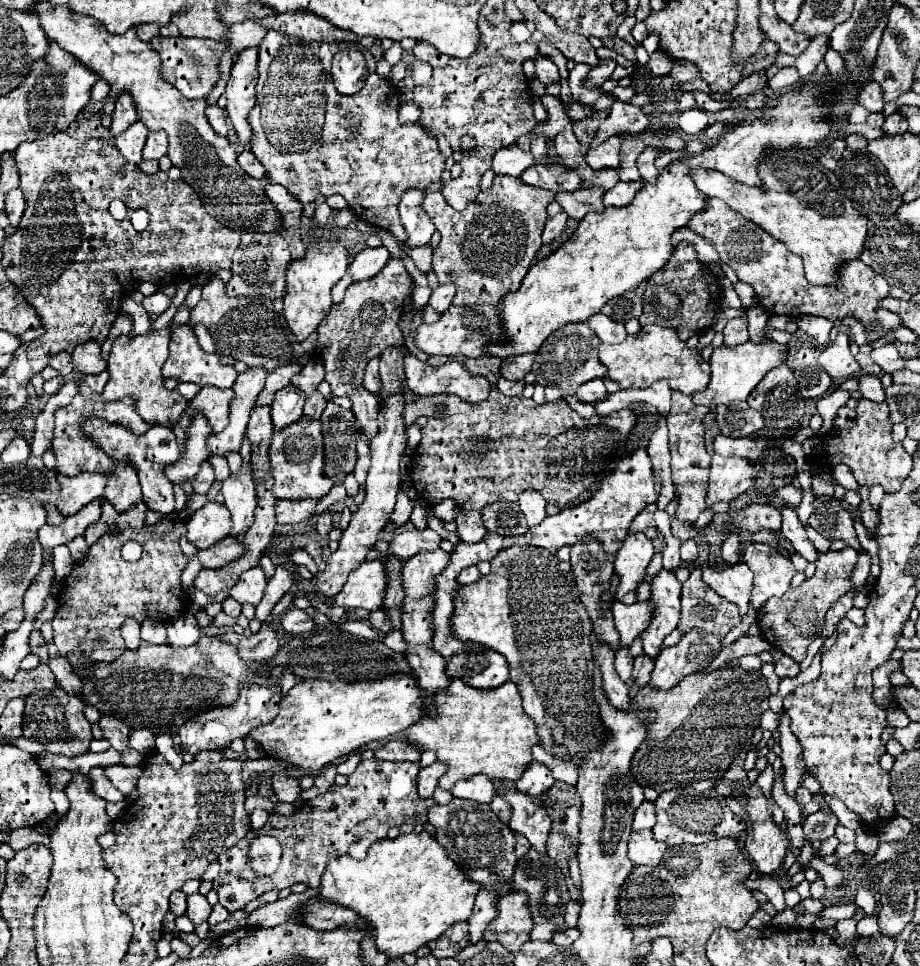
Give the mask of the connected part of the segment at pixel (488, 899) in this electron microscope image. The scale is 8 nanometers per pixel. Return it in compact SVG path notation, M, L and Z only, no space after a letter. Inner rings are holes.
M480 889L480 893L476 895L476 905L472 911L472 917L468 919L468 933L470 933L470 943L474 945L482 939L486 925L496 917L498 909L496 909L496 895L492 889Z

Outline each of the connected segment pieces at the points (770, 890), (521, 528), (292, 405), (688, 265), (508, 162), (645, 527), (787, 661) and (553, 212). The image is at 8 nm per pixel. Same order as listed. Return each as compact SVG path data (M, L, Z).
M748 877L748 879L744 879L744 885L748 889L760 889L778 911L784 909L784 889L780 887L780 883L774 877L758 877L758 879Z
M496 501L494 507L484 507L482 525L490 533L498 533L498 535L528 533L528 525L526 519L522 517L518 503L510 503L510 501Z
M286 385L278 389L278 393L274 395L274 403L272 403L274 429L282 429L284 425L298 421L298 417L302 415L302 407L304 407L304 395L300 393L298 387Z
M680 241L674 253L670 255L666 267L648 279L648 287L644 291L642 301L644 301L644 313L640 317L642 323L672 327L678 331L680 341L686 341L688 337L702 333L714 323L714 317L720 311L722 295L718 279L704 263L698 261L694 245L688 241Z
M508 145L506 149L500 149L498 153L494 153L492 159L492 171L496 175L520 177L520 173L524 173L524 169L528 169L530 165L534 165L534 157L530 153L520 151L516 145Z
M648 505L642 513L638 513L630 525L630 531L642 531L646 535L654 535L654 531L656 531L656 525L652 519L654 511L656 511L656 505Z
M784 655L782 659L778 659L778 661L774 663L774 669L776 669L776 675L778 675L778 677L794 677L794 675L800 673L798 663L796 663L792 657L788 657L788 655Z
M550 203L548 219L546 219L546 225L542 231L542 241L550 243L550 241L558 239L562 235L562 231L566 229L566 221L568 221L568 215L558 207L558 203Z

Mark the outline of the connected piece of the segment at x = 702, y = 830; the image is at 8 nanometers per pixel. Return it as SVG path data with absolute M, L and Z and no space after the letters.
M670 789L660 793L656 799L656 825L654 825L654 839L666 845L682 845L682 843L706 843L714 837L734 837L746 831L746 823L742 817L734 815L726 805L726 799L718 795L714 789L712 793L694 793L694 789Z

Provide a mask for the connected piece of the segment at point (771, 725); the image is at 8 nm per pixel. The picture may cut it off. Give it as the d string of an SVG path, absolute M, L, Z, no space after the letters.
M770 709L762 713L762 729L774 731L774 729L778 727L778 723L780 723L780 715L778 715L778 713L774 713L774 711L770 711Z

